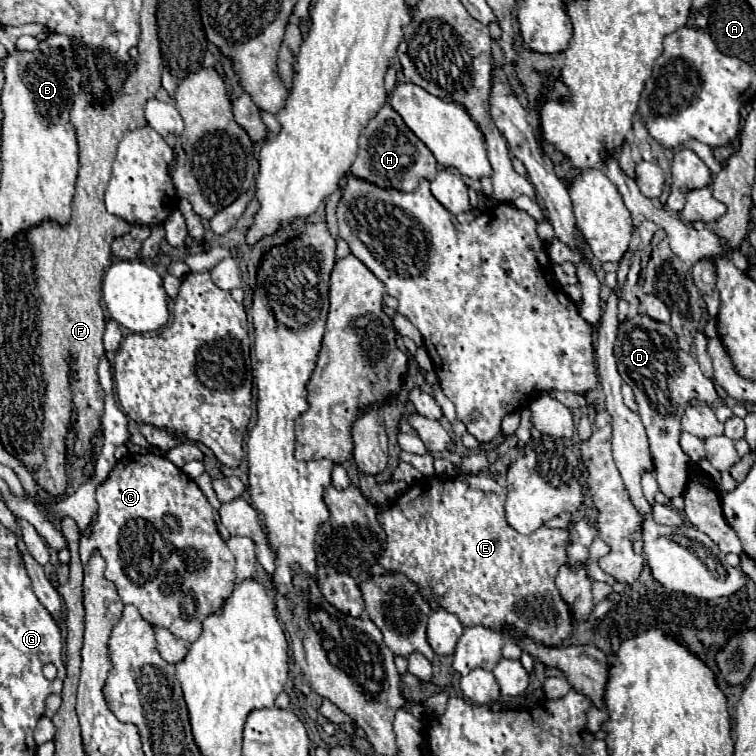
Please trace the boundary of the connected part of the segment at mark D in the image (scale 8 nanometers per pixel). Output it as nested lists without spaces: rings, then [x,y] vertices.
[[[635,315],[631,321],[619,325],[615,355],[619,375],[635,391],[639,403],[639,415],[649,437],[659,489],[665,497],[677,497],[683,493],[687,479],[695,469],[695,463],[679,447],[681,415],[691,405],[691,401],[717,401],[713,381],[701,373],[697,361],[689,353],[679,349],[677,335],[671,331],[671,327],[665,323],[657,323],[647,315]]]

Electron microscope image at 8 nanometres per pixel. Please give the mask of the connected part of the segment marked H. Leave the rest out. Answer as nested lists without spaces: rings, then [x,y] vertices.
[[[385,105],[367,125],[359,139],[359,153],[351,165],[351,173],[357,179],[365,179],[377,187],[397,189],[403,193],[411,193],[419,187],[421,179],[431,181],[437,175],[437,161],[433,153],[421,143],[409,127],[405,127],[401,115],[393,111],[393,107]]]

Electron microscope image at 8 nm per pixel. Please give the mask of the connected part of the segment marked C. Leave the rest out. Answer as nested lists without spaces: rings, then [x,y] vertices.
[[[127,453],[119,459],[109,477],[97,487],[97,503],[99,517],[93,533],[81,537],[81,563],[85,565],[91,553],[99,551],[107,563],[105,579],[115,585],[125,605],[135,605],[143,619],[155,627],[157,651],[167,663],[177,665],[187,655],[187,643],[197,641],[201,635],[203,619],[221,613],[221,605],[235,587],[235,557],[217,531],[211,505],[193,479],[167,457],[153,453]]]

